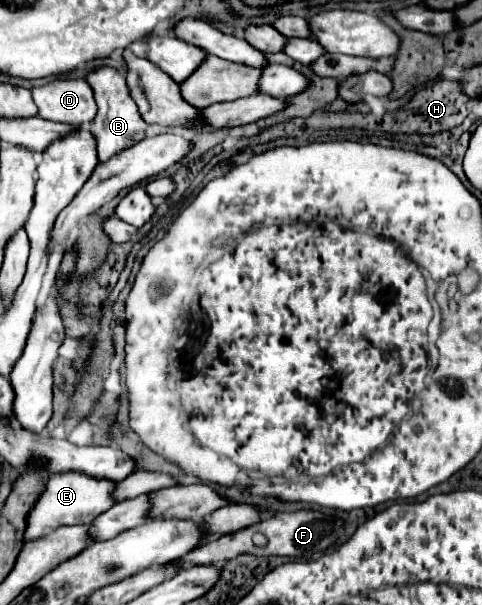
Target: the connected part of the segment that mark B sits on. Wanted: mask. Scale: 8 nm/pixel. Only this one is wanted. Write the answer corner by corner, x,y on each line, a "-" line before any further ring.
102,66
94,72
90,72
86,82
92,86
94,98
96,98
96,104
98,104
98,114
92,120
92,124
88,124
88,130
92,132
92,136
96,140
98,164
102,164
102,162
108,162
112,156
120,154
122,150
132,148
134,144
144,140
146,134
148,134
148,124
142,120
142,116
138,112
138,106
130,96
124,74
120,74
114,68

